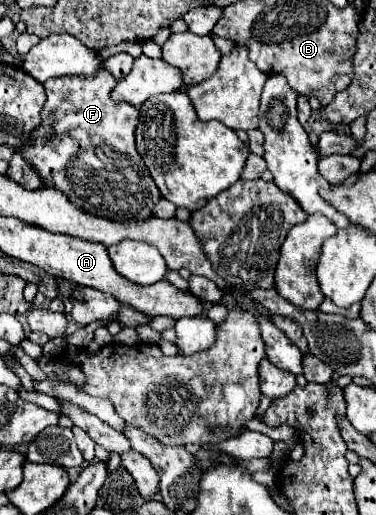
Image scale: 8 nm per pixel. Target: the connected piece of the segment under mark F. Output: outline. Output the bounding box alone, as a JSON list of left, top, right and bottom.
[19,68,163,222]

